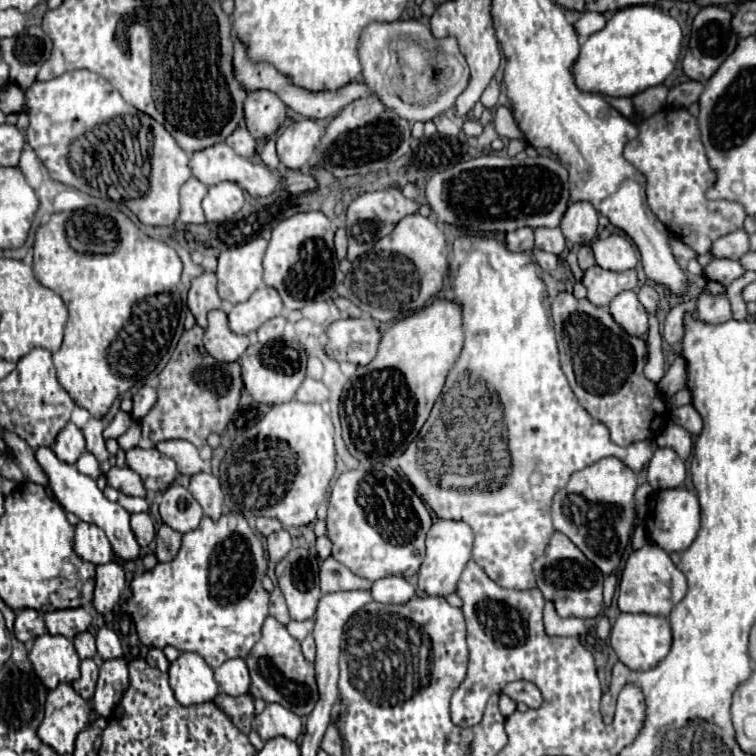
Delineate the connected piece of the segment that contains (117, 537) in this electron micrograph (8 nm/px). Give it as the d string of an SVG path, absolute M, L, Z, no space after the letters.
M47 446L37 448L37 450L35 450L35 458L37 458L37 462L41 464L41 468L43 468L43 472L45 472L47 480L49 480L47 488L53 492L53 496L57 498L57 502L63 506L65 512L73 512L73 514L79 516L83 522L95 524L95 526L99 526L101 530L105 530L105 534L107 534L107 538L109 538L109 542L111 542L111 546L113 546L113 552L115 552L119 558L129 558L129 560L133 560L133 558L139 556L139 544L137 544L137 540L135 540L135 536L133 536L133 532L131 532L131 528L129 528L129 516L131 516L131 514L129 514L123 506L119 506L117 502L109 502L109 500L103 496L103 492L97 488L97 484L95 484L93 478L81 474L75 466L61 462L51 448L47 448Z

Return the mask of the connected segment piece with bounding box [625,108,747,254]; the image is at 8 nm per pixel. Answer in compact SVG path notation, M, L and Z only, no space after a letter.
M665 108L653 114L651 118L639 124L639 136L627 142L625 158L639 168L647 176L647 202L653 214L681 238L687 246L691 246L697 254L709 254L713 242L729 232L743 228L743 220L747 216L743 204L727 202L727 200L709 200L705 192L717 182L715 170L709 166L709 158L705 154L705 146L701 144L701 132L697 128L697 118L687 112L687 108Z

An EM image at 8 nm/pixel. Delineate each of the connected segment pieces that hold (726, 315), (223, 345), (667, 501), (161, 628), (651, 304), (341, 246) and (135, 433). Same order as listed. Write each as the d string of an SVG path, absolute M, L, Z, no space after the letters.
M701 292L697 296L697 316L709 324L727 322L731 318L731 302L727 294L725 292L721 294Z
M221 310L209 312L209 326L203 338L205 350L219 362L237 362L239 356L247 350L249 338L237 336L227 326L227 314Z
M673 488L673 490L661 490L653 496L645 518L645 526L651 540L665 552L683 552L695 540L699 532L699 520L701 520L701 506L697 496L687 488Z
M229 512L217 522L203 518L199 528L183 534L179 554L171 562L159 562L153 570L145 570L131 580L131 596L121 604L121 612L129 614L139 642L147 648L175 646L181 652L195 652L205 658L211 668L219 668L233 658L247 658L261 638L261 626L269 616L269 592L261 586L267 560L261 540L253 534L243 514Z
M645 284L645 286L641 286L641 290L637 294L639 294L639 302L643 304L643 308L647 312L657 312L657 308L659 308L657 306L659 304L659 294L655 292L655 288Z
M339 228L335 232L335 252L337 252L339 262L347 256L347 236L345 236L345 228Z
M133 420L133 424L131 424L131 428L117 440L119 442L119 448L123 448L123 450L129 450L129 448L133 448L133 446L137 446L137 442L141 440L141 426L139 426L139 422L137 420Z

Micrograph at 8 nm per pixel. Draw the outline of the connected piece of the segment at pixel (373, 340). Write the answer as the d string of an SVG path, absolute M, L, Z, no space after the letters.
M341 318L327 328L327 338L325 354L329 358L365 366L375 358L381 334L371 318Z

